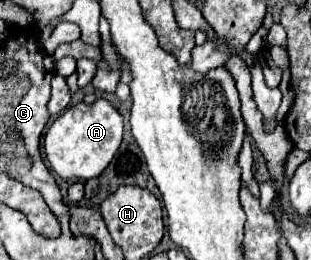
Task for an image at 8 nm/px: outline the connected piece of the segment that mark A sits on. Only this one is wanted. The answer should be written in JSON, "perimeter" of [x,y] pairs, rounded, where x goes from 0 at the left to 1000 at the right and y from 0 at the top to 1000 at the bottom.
{"perimeter":[[[312,385],[305,400],[248,400],[209,423],[151,500],[145,515],[145,600],[177,669],[203,692],[286,692],[312,685],[363,615],[389,562],[395,531],[395,454],[389,438],[344,392]]]}

